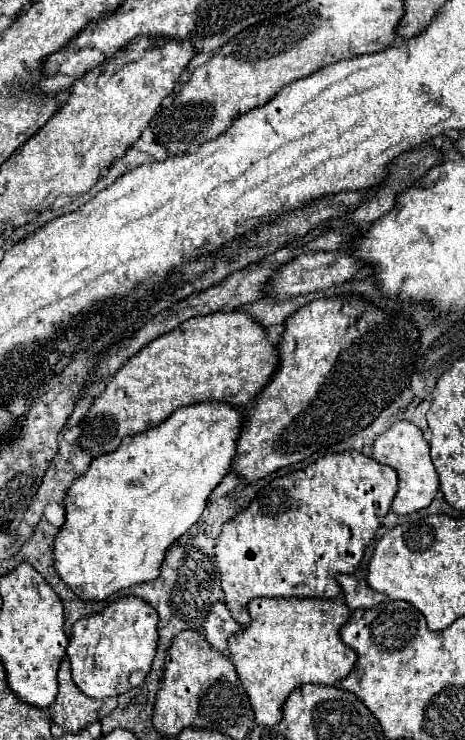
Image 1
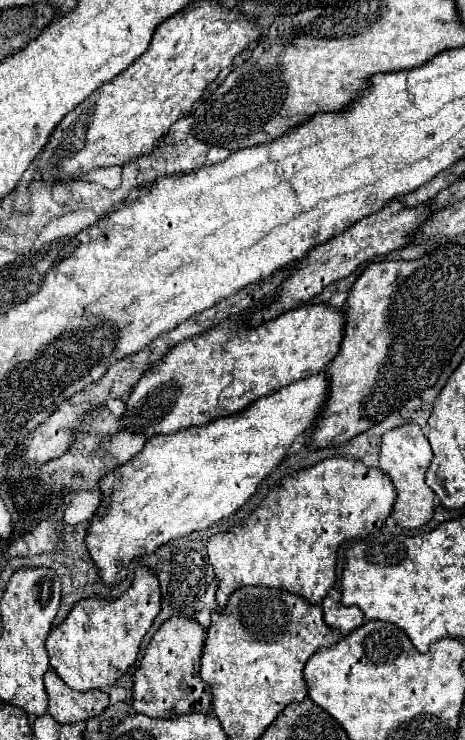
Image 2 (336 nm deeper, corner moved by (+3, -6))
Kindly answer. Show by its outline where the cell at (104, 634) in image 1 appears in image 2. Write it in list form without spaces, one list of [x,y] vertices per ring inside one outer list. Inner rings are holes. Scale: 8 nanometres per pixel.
[[[141,566],[135,570],[133,584],[123,592],[123,596],[115,600],[105,600],[99,596],[91,596],[91,600],[81,600],[69,612],[67,620],[63,620],[63,624],[49,632],[45,648],[49,652],[51,668],[73,690],[107,690],[135,664],[141,640],[151,628],[159,610],[159,580],[149,568]]]

